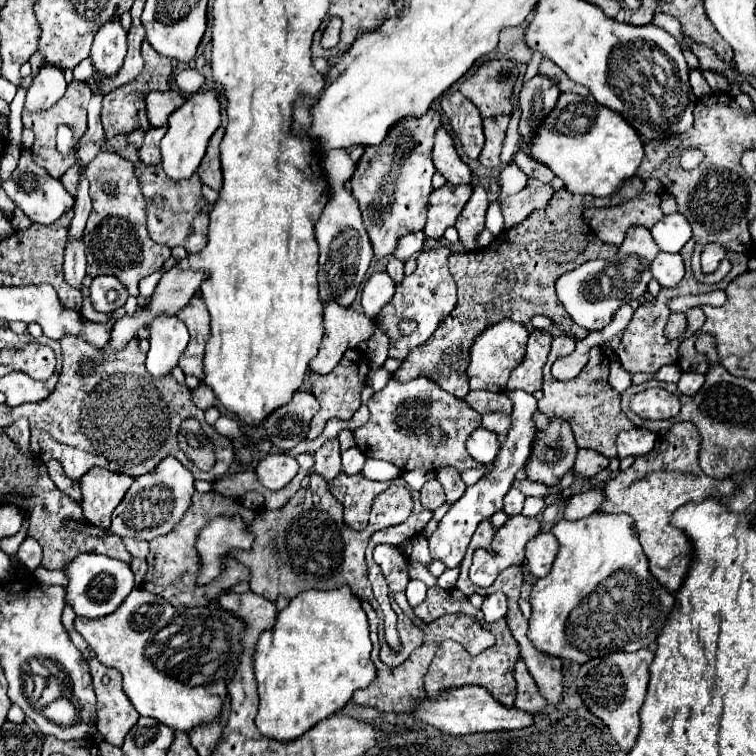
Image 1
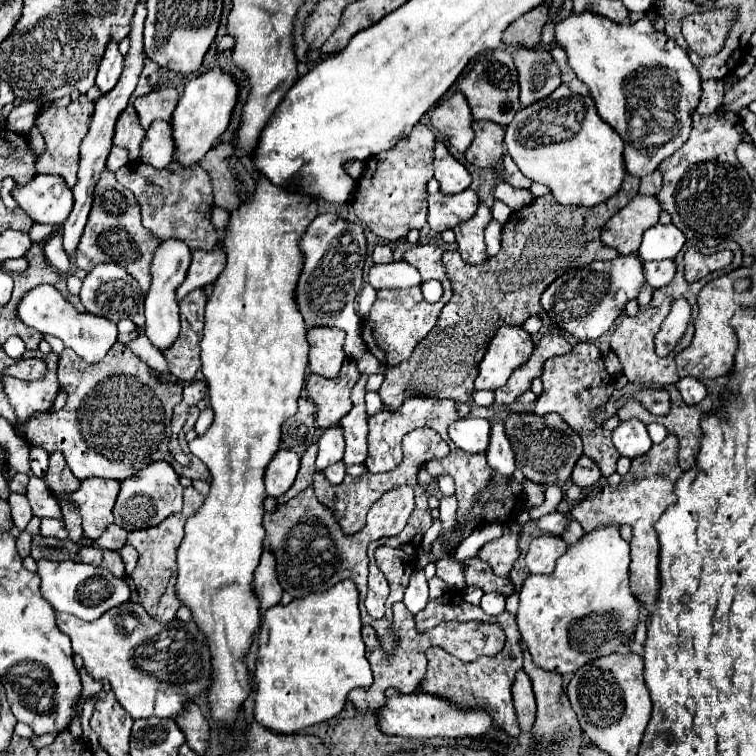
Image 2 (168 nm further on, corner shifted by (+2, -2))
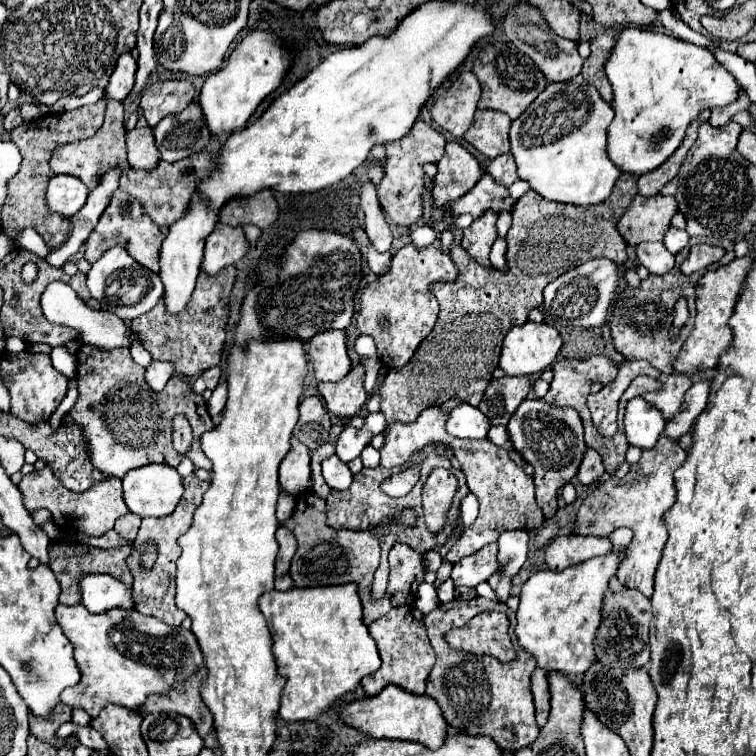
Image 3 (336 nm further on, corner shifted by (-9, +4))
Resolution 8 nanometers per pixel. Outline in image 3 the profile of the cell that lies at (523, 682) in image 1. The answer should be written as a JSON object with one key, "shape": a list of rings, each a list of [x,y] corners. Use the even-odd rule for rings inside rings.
{"shape":[[[536,667],[532,673],[532,695],[536,705],[536,723],[544,727],[548,711],[550,711],[550,693],[548,693],[546,671],[540,671],[540,667]]]}

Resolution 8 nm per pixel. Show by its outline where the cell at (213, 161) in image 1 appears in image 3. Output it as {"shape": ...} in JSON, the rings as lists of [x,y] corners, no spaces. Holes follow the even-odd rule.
{"shape":[[[264,189],[252,197],[236,197],[230,199],[220,209],[220,223],[226,225],[242,225],[252,223],[260,229],[268,229],[278,219],[278,203],[270,189]]]}

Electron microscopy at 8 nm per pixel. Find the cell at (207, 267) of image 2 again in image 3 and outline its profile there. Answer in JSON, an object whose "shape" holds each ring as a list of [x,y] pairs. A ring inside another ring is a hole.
{"shape":[[[218,223],[206,239],[206,253],[202,261],[202,271],[216,275],[220,269],[238,263],[248,251],[248,241],[240,227],[228,227]]]}

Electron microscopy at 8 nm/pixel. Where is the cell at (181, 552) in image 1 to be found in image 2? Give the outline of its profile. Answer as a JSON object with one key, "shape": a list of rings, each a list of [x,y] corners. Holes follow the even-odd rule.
{"shape":[[[187,487],[183,493],[183,509],[179,513],[169,515],[165,521],[161,521],[159,525],[151,527],[151,529],[137,529],[127,535],[127,543],[137,549],[139,561],[137,561],[135,571],[131,575],[127,575],[125,581],[131,589],[131,599],[135,603],[141,603],[155,621],[163,621],[163,623],[173,621],[177,609],[181,607],[181,601],[177,601],[177,597],[175,597],[175,577],[177,577],[175,551],[177,551],[177,545],[181,543],[187,517],[193,515],[201,507],[203,499],[205,497],[199,491],[195,491],[193,487]]]}

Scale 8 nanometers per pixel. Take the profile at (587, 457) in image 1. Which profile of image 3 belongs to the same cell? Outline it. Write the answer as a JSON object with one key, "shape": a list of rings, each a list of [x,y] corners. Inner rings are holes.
{"shape":[[[586,449],[584,459],[580,463],[580,469],[578,469],[580,483],[590,485],[590,483],[598,481],[602,475],[604,475],[604,465],[602,465],[600,455],[596,451],[592,451],[592,449]]]}

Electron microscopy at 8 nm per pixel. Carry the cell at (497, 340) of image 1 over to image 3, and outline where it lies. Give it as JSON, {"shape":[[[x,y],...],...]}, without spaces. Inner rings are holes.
{"shape":[[[532,323],[512,327],[502,343],[500,369],[504,375],[534,375],[542,373],[554,363],[562,339],[558,331],[546,323]]]}

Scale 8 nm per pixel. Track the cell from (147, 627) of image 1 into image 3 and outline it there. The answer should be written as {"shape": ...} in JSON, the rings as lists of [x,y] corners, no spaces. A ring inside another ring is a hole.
{"shape":[[[58,605],[56,619],[60,627],[64,629],[64,635],[72,639],[74,659],[82,673],[80,683],[72,689],[66,689],[60,695],[60,701],[68,707],[84,709],[92,719],[100,713],[100,709],[106,703],[116,703],[136,711],[146,703],[150,695],[168,695],[168,691],[172,691],[172,687],[178,681],[190,679],[192,675],[196,675],[200,667],[204,667],[204,657],[202,657],[198,639],[196,635],[192,635],[190,629],[168,627],[166,623],[160,623],[156,617],[140,615],[140,611],[136,609],[112,609],[102,615],[92,615],[82,605],[72,605],[72,607]]]}

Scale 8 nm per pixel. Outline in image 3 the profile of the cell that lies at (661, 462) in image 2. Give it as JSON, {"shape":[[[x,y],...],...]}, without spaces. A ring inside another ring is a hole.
{"shape":[[[660,435],[654,449],[642,451],[642,457],[636,465],[630,467],[628,475],[622,481],[604,481],[600,483],[590,497],[578,509],[578,533],[580,535],[598,535],[608,537],[610,531],[618,527],[630,527],[634,531],[634,539],[628,547],[626,559],[620,565],[618,581],[626,587],[636,587],[648,599],[654,591],[654,573],[658,567],[658,559],[662,557],[662,549],[668,539],[668,529],[664,523],[664,513],[672,507],[676,499],[674,487],[674,471],[684,463],[686,451],[666,435]]]}

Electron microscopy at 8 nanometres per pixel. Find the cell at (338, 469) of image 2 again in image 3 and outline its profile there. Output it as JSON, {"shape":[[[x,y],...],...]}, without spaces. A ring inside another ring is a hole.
{"shape":[[[336,455],[322,461],[322,475],[324,475],[324,481],[332,489],[338,489],[338,491],[348,489],[352,483],[352,473],[350,473],[348,465],[344,461],[340,461]]]}

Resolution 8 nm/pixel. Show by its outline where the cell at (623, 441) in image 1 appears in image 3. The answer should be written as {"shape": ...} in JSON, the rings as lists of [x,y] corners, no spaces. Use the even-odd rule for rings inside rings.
{"shape":[[[642,397],[628,401],[624,415],[624,431],[630,445],[640,449],[652,449],[658,441],[658,435],[664,431],[662,413],[648,405]]]}

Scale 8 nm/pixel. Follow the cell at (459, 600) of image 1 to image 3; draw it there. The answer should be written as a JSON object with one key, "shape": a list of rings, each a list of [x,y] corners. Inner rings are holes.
{"shape":[[[456,597],[450,603],[438,605],[434,611],[430,611],[424,617],[430,643],[436,651],[436,665],[428,677],[426,695],[432,695],[432,699],[438,701],[444,713],[444,719],[454,729],[466,735],[488,735],[502,749],[518,751],[530,745],[538,737],[538,731],[540,731],[534,721],[534,703],[532,703],[532,693],[530,693],[530,675],[536,667],[536,659],[532,659],[532,655],[528,655],[524,647],[516,645],[516,657],[508,663],[500,663],[498,659],[488,657],[488,655],[478,657],[478,655],[470,655],[464,651],[454,651],[444,641],[446,631],[466,625],[472,615],[478,615],[482,611],[508,613],[512,625],[516,625],[516,617],[508,609],[508,605],[490,601],[484,597],[474,597],[470,601]],[[478,663],[482,663],[482,669],[478,669]]]}

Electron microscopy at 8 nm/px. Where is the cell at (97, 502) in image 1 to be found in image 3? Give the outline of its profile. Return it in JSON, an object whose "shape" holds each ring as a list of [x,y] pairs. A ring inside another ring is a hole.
{"shape":[[[44,467],[42,471],[34,471],[30,475],[24,475],[24,479],[18,485],[20,485],[20,491],[24,495],[24,507],[28,511],[36,511],[36,509],[42,509],[42,507],[50,509],[52,521],[60,529],[72,527],[72,529],[84,531],[92,537],[100,537],[114,527],[114,521],[118,517],[128,513],[128,507],[122,499],[122,481],[118,477],[106,477],[100,483],[94,483],[88,491],[76,493],[76,491],[68,491],[60,483],[60,479],[56,479],[56,475],[50,467]]]}

